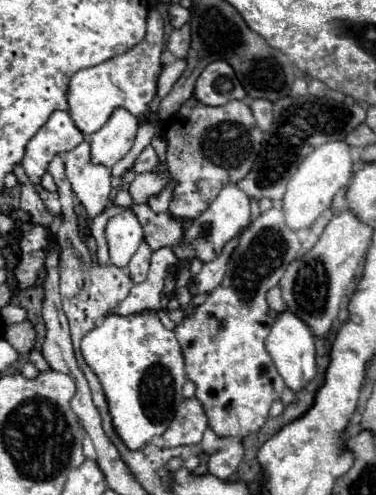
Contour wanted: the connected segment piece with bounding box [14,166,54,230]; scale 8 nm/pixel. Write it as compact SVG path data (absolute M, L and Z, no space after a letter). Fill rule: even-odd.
M16 166L14 174L16 174L18 184L20 184L20 188L22 188L20 208L30 214L30 224L40 224L40 226L44 226L46 230L50 230L54 218L52 218L50 214L46 214L44 202L42 202L42 198L38 196L38 192L34 190L34 184L28 180L28 176L24 174L24 170L22 170L20 166Z

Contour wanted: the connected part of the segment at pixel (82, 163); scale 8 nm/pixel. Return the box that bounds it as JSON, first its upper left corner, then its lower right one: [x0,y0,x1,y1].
[66,142,110,218]

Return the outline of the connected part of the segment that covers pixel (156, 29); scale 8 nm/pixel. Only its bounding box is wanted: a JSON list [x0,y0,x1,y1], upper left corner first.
[68,8,164,134]

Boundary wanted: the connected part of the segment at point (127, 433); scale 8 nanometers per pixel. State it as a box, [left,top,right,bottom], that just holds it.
[82,312,186,450]

